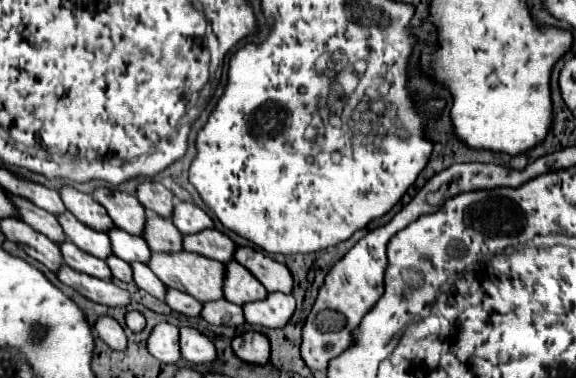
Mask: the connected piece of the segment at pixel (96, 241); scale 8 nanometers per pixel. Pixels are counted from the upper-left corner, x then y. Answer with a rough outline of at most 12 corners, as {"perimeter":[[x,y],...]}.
{"perimeter":[[71,212],[57,216],[65,236],[81,250],[105,260],[105,232],[81,224]]}

